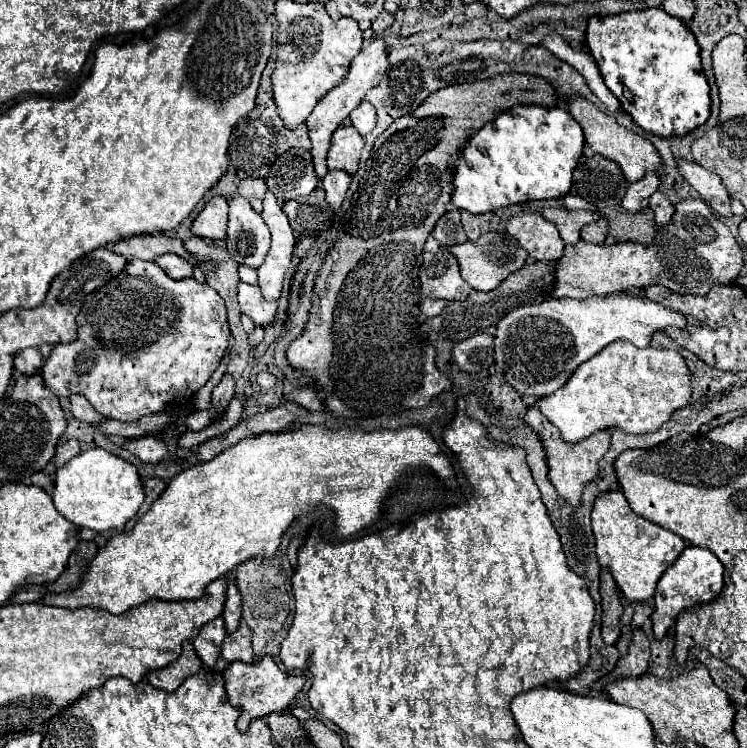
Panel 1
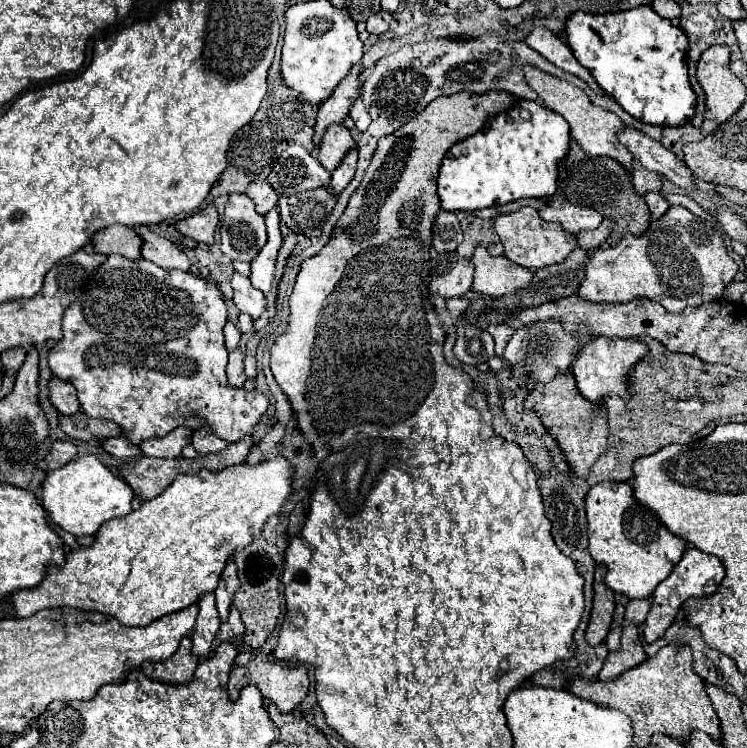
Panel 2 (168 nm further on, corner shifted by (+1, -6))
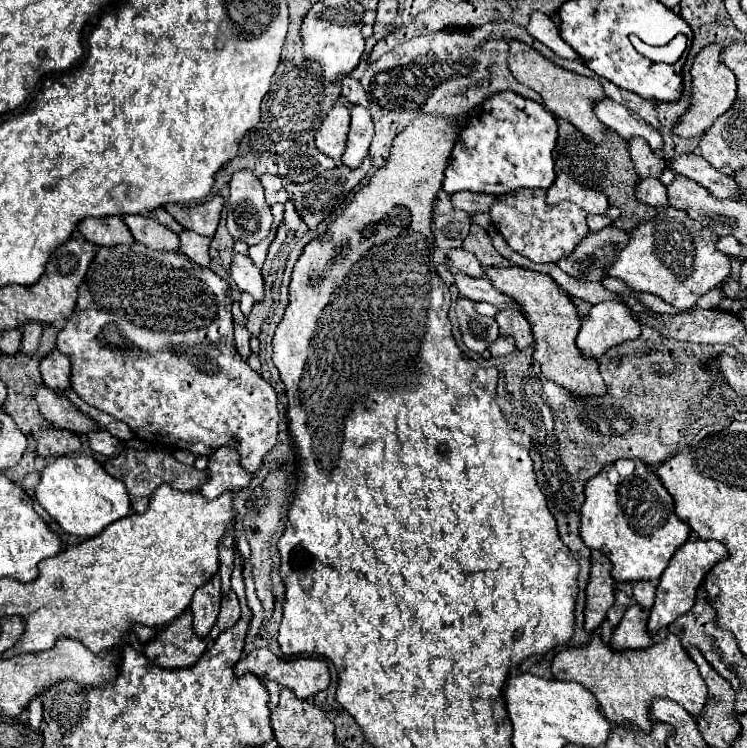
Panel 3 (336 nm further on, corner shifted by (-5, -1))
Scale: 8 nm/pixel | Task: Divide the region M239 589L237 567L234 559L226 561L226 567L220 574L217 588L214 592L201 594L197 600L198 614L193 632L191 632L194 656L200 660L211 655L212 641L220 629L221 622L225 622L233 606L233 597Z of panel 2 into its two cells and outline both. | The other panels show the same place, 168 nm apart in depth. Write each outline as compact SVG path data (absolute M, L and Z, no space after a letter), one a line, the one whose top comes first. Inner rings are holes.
M234 559L226 561L226 567L220 574L217 588L213 592L216 603L216 610L219 614L221 622L225 622L230 613L230 607L233 606L233 597L239 589L239 580L237 575L237 567L235 567Z
M213 592L201 594L197 600L198 614L193 632L191 632L192 649L194 656L200 660L211 655L212 641L220 629L221 621L216 610Z

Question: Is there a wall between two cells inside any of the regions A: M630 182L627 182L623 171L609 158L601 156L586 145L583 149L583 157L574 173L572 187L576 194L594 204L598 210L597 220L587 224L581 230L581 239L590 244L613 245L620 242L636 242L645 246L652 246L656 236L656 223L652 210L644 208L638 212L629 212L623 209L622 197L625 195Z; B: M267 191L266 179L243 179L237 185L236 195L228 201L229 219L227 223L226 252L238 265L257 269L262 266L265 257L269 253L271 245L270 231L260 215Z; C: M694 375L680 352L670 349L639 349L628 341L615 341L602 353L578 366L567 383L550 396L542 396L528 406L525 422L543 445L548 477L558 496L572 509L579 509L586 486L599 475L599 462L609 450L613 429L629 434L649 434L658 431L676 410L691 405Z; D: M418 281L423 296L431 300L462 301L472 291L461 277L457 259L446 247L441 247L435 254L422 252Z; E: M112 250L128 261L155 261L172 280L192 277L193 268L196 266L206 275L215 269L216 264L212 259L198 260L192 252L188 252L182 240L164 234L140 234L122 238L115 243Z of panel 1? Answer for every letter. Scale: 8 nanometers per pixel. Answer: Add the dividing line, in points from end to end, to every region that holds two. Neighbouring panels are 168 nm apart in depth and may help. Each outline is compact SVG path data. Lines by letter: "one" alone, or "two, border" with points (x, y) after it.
A: two, border (599, 216), (602, 216), (607, 222), (604, 242)
B: two, border (236, 195), (238, 194), (243, 197), (259, 213)
C: two, border (535, 405), (567, 444), (573, 444), (585, 437), (589, 437), (601, 429), (611, 431)
D: one
E: two, border (153, 260), (165, 253), (175, 253), (188, 260), (194, 266)

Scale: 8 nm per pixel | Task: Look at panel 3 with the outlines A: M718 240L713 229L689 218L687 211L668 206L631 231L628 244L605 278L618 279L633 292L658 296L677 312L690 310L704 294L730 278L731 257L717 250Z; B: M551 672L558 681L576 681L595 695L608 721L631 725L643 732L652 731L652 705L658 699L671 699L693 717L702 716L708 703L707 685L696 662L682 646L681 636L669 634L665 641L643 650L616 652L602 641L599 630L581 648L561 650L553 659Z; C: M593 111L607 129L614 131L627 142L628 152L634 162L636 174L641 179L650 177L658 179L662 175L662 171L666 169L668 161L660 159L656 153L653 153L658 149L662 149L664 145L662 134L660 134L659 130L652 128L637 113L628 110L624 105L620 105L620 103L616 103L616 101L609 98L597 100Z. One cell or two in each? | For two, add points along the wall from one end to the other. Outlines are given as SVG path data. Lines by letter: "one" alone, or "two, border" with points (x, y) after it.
A: one
B: one
C: two, border (628, 142), (633, 136), (640, 136), (653, 151)

